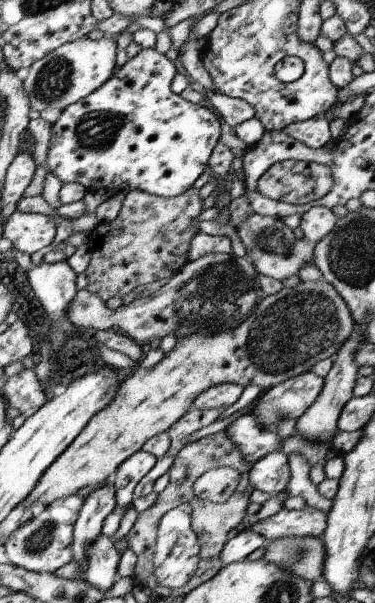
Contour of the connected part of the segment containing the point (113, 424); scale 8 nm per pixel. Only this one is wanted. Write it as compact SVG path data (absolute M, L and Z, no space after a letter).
M324 280L318 281L300 281L296 286L291 288L282 287L278 292L274 294L264 295L252 309L252 312L239 322L233 329L227 331L220 331L211 335L203 335L200 333L192 333L186 336L181 336L176 339L175 345L168 353L164 353L164 356L150 368L142 368L137 364L133 365L131 371L123 376L123 379L119 382L116 394L107 402L106 406L103 406L102 410L99 410L96 414L93 414L88 422L84 425L84 428L80 430L78 436L72 439L72 442L54 459L54 462L44 470L38 482L34 485L34 488L30 491L30 494L20 503L20 507L30 507L34 504L39 504L39 508L43 508L49 505L53 500L67 497L68 495L74 495L76 490L84 486L98 486L100 482L104 482L108 476L112 475L115 468L123 461L126 460L131 454L141 449L141 446L151 437L160 433L163 433L167 428L178 420L188 409L191 408L192 401L205 390L208 390L211 386L216 386L222 383L234 383L245 388L249 384L254 384L258 388L262 388L263 391L272 388L274 385L280 384L289 378L307 373L316 362L324 360L324 358L330 358L332 354L336 354L342 343L348 339L355 330L355 324L351 317L350 311L346 306L346 303L342 300L342 297L336 292L336 289L328 284Z

